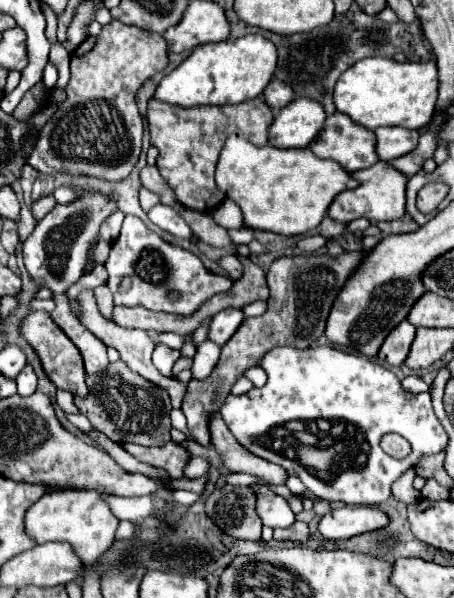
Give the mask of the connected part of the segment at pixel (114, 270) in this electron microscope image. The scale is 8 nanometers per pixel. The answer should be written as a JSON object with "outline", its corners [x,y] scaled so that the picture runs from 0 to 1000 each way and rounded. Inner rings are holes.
{"outline":[[[278,361],[260,401],[247,408],[238,438],[238,478],[256,485],[269,462],[286,462],[295,468],[286,488],[278,492],[278,502],[269,502],[269,512],[300,512],[313,508],[326,518],[388,518],[396,525],[427,522],[449,502],[480,488],[498,488],[511,478],[511,465],[493,458],[471,458],[449,448],[445,435],[432,431],[423,421],[379,411],[361,405],[344,388],[326,385],[322,375],[304,361]],[[366,485],[396,485],[401,498],[370,502]]]}

